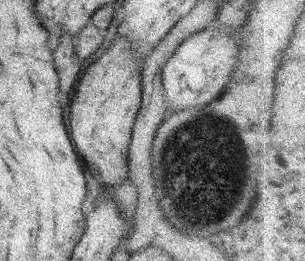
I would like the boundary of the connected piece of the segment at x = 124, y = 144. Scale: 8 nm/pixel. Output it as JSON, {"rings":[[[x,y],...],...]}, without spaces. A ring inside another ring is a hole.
{"rings":[[[118,38],[108,52],[81,74],[70,105],[70,137],[76,154],[84,159],[84,166],[106,187],[119,187],[129,177],[129,145],[133,124],[141,108],[142,82],[140,65],[131,55],[129,43]]]}

